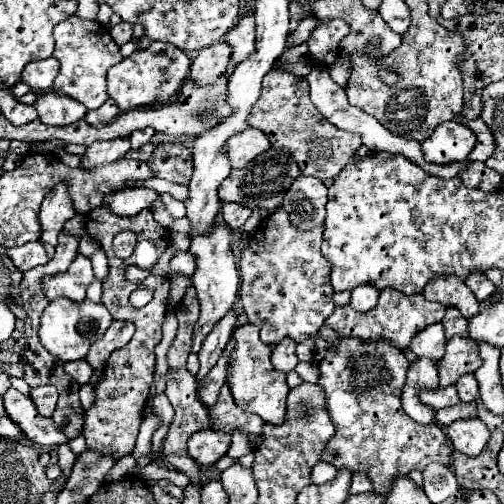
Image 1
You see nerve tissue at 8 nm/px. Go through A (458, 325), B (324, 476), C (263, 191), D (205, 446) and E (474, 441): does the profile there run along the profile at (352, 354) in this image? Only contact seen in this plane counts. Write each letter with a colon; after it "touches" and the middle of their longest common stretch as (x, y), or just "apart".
A: apart
B: touches (331, 464)
C: apart
D: apart
E: touches (448, 442)

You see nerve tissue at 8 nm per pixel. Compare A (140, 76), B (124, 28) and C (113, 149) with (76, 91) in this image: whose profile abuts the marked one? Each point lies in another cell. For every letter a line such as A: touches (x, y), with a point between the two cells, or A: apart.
A: touches (106, 76)
B: touches (112, 38)
C: apart

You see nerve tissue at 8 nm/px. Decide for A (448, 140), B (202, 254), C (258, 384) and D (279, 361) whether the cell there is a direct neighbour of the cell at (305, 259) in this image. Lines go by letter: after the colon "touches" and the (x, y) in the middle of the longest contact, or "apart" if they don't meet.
A: apart
B: touches (238, 275)
C: touches (258, 333)
D: touches (286, 337)

